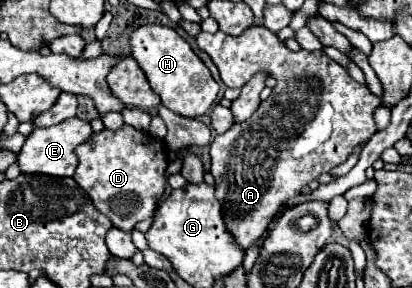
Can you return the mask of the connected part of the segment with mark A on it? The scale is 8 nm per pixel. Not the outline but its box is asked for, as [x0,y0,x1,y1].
[197,25,381,249]

